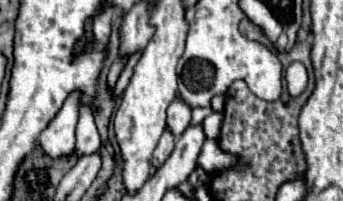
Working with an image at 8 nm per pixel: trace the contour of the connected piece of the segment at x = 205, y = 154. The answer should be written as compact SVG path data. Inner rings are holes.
M205 139L197 163L209 175L213 175L213 173L221 173L221 169L229 169L229 165L233 165L233 157L229 157L229 153L221 153L217 139Z

